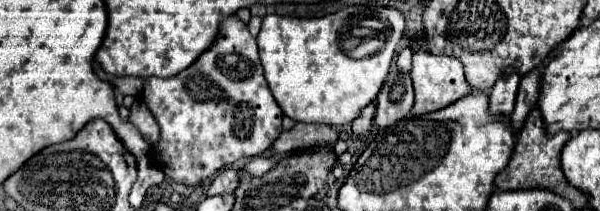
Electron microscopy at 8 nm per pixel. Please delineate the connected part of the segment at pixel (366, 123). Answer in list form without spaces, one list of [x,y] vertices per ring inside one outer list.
[[[369,103],[369,105],[361,111],[361,115],[351,123],[351,135],[353,135],[353,137],[361,137],[363,133],[367,133],[369,127],[371,127],[373,115],[375,115],[375,105]]]

